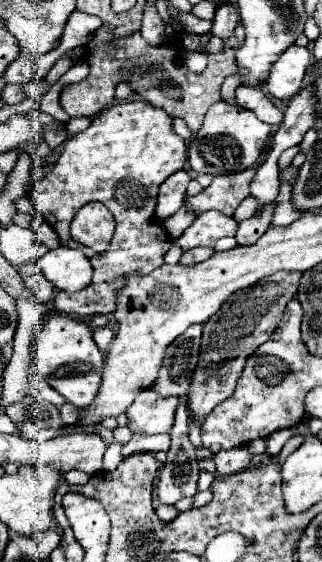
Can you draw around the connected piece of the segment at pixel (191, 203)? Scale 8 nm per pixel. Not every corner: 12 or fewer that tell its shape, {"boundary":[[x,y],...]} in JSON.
{"boundary":[[255,168],[215,176],[201,194],[187,198],[195,214],[219,210],[233,216],[249,196]]}

